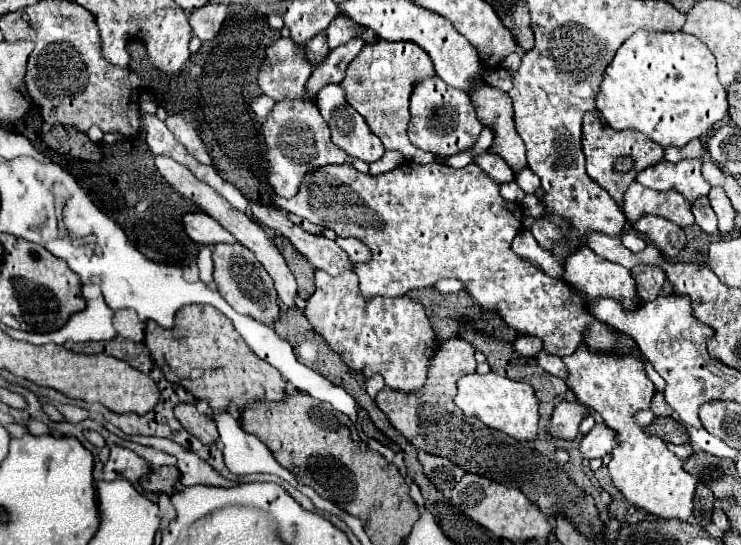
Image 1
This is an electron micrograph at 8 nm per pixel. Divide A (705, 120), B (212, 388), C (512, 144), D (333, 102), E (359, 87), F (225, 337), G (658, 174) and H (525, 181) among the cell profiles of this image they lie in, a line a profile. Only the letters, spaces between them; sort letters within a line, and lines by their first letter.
A
B F
C
D
E
G
H

